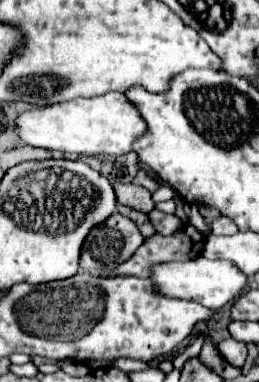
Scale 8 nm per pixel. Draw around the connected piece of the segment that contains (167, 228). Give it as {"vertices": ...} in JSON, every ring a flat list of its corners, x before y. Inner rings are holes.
{"vertices":[[158,210,150,212,150,222,152,222,155,231,163,236,174,234,182,226,180,218,176,218,175,214,164,214]]}

